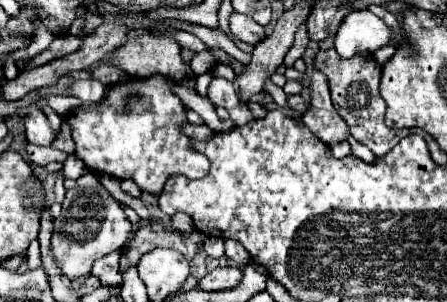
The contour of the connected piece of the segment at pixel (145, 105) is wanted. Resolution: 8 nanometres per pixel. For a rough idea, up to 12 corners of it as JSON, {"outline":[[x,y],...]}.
{"outline":[[152,74],[66,116],[88,170],[160,196],[210,162]]}

